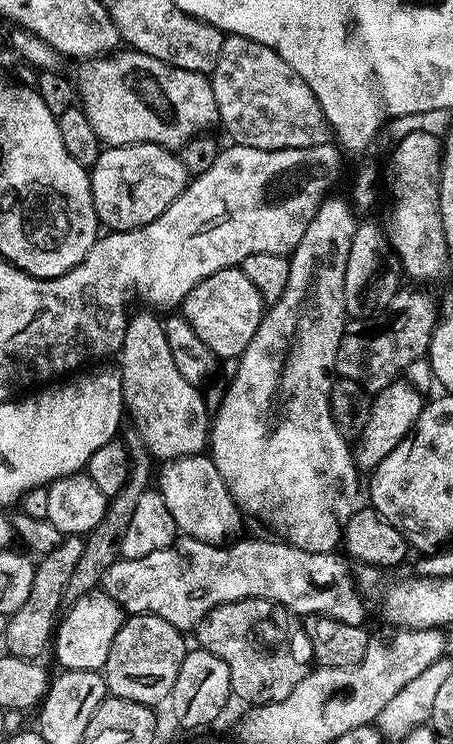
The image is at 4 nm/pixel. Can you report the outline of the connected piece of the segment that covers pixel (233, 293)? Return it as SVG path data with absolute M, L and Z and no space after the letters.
M238 266L209 272L183 293L183 302L184 320L194 330L194 334L198 334L198 338L202 338L202 342L214 350L217 358L240 357L244 348L250 346L266 311L264 300Z

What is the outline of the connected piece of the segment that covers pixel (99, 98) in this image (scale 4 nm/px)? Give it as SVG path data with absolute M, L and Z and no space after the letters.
M116 50L81 64L74 76L74 92L101 145L157 144L180 150L187 140L217 123L212 81L203 72L175 68L135 50Z

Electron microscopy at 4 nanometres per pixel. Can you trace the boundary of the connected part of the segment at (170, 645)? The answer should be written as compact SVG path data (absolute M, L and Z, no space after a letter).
M149 612L129 615L118 634L114 634L114 642L110 642L102 669L109 693L149 706L156 706L159 700L167 701L186 651L184 636L185 633L166 622L166 618L151 616Z

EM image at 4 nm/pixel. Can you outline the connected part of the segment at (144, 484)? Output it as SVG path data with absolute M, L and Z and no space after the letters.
M143 446L133 447L130 452L130 459L132 462L132 475L128 484L125 485L122 495L111 501L108 516L102 518L102 522L98 522L98 526L94 531L87 533L82 556L76 567L74 567L70 580L65 585L63 601L65 605L72 604L78 598L82 598L82 594L97 591L98 585L104 577L104 571L118 559L120 540L124 536L124 527L128 525L125 512L131 509L137 498L149 487L148 475L152 472L152 464L154 465L153 457L149 456L147 448Z

